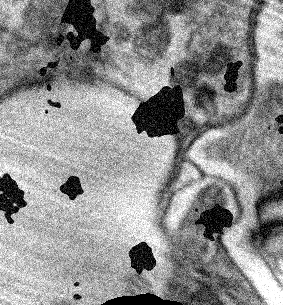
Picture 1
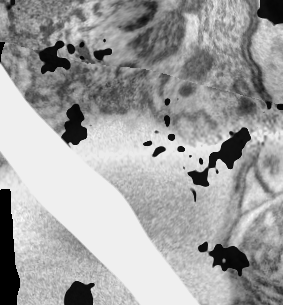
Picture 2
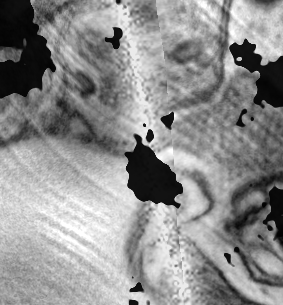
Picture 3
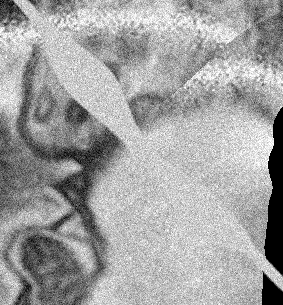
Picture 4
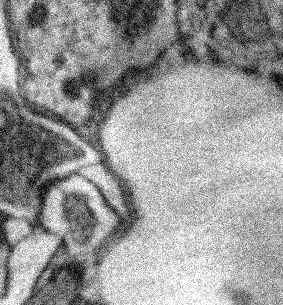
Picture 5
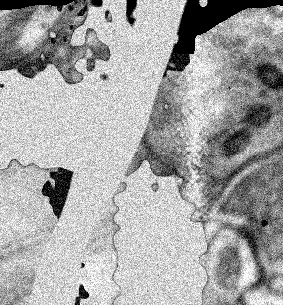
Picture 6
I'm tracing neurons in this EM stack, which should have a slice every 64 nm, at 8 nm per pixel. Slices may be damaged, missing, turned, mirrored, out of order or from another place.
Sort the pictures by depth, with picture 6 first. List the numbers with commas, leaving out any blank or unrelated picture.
6, 5, 3, 1, 4, 2

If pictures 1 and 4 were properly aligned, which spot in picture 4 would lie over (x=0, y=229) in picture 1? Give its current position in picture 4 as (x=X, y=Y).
(x=239, y=263)

